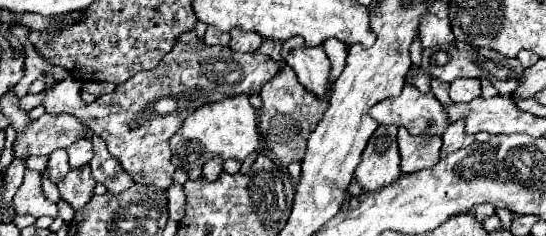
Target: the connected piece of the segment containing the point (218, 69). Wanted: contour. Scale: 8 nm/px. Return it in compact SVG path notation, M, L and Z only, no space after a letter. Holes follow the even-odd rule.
M195 32L183 34L169 54L149 72L139 72L127 82L119 84L111 94L97 98L93 104L83 104L79 96L79 82L75 78L65 78L45 92L43 106L49 114L73 114L85 122L97 136L101 136L113 158L119 160L123 170L131 174L133 182L145 182L167 190L173 184L175 166L171 166L171 150L167 146L171 134L179 130L183 118L191 110L207 104L219 102L237 94L259 94L261 86L279 72L283 62L271 62L261 54L241 54L223 46L207 46L197 40ZM169 96L175 100L177 108L171 114L159 116L153 104ZM83 104L83 114L81 114Z

